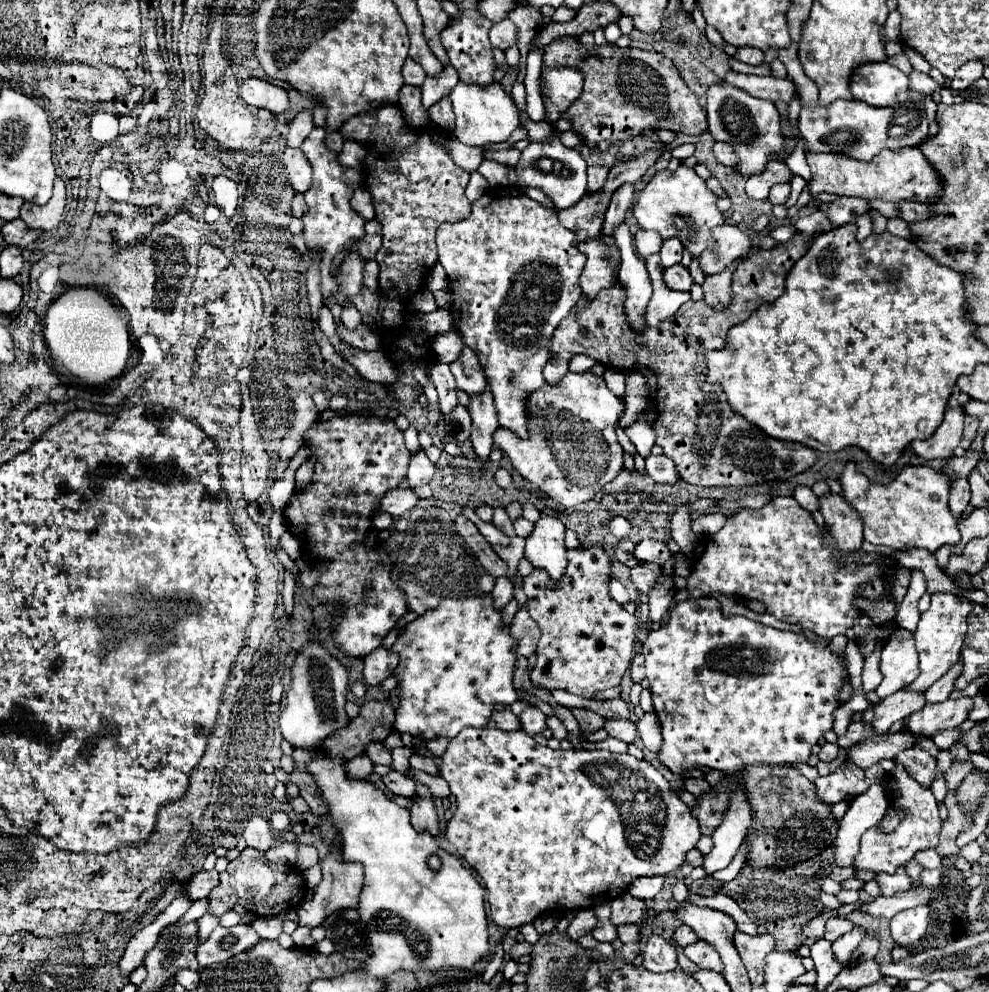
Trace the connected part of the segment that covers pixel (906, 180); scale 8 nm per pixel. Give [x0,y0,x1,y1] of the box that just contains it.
[806,146,942,202]

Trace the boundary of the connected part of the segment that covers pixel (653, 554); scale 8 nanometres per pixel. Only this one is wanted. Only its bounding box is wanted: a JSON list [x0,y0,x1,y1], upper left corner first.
[634,538,670,566]

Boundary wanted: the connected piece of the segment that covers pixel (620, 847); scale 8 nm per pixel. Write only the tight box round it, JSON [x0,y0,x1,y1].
[438,728,700,928]

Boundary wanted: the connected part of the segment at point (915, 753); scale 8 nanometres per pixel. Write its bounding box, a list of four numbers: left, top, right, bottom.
[894,746,940,788]

